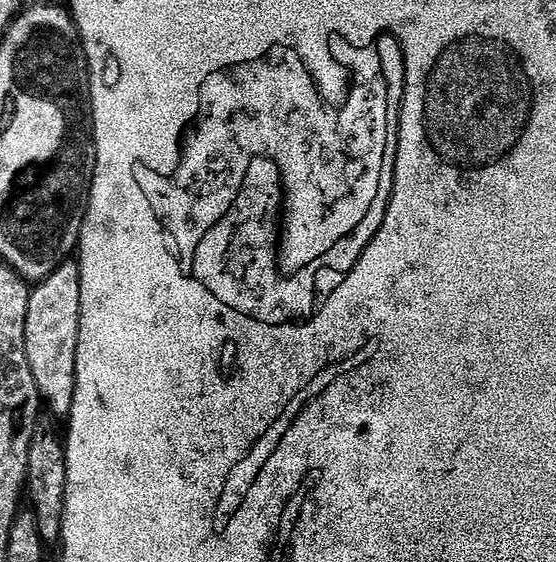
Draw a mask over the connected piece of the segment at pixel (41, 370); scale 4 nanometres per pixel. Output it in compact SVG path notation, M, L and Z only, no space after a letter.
M76 263L60 264L51 275L40 281L29 293L27 322L25 323L25 353L31 374L37 383L44 407L54 412L54 417L68 417L73 408L77 385L77 339L81 329L81 269Z

